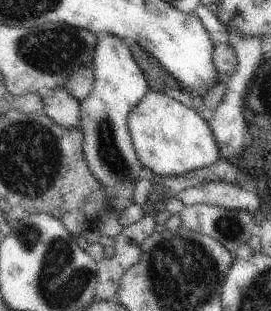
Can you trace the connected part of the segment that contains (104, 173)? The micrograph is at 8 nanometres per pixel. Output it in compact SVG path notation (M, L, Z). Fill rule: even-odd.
M100 35L93 54L94 82L92 92L80 105L80 128L84 133L83 153L89 169L105 188L107 199L116 196L116 204L108 203L116 215L133 202L135 182L143 177L143 164L137 157L127 125L128 113L148 92L142 70L132 58L128 41L118 35Z

